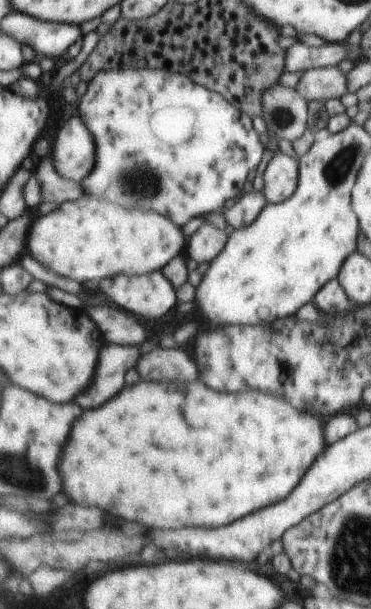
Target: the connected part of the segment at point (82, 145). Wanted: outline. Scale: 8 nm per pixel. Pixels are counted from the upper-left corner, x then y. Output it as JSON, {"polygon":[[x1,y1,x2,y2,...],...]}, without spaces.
{"polygon":[[80,111,60,129,54,163,58,173,74,181,84,181,96,167,96,139,80,117]]}

